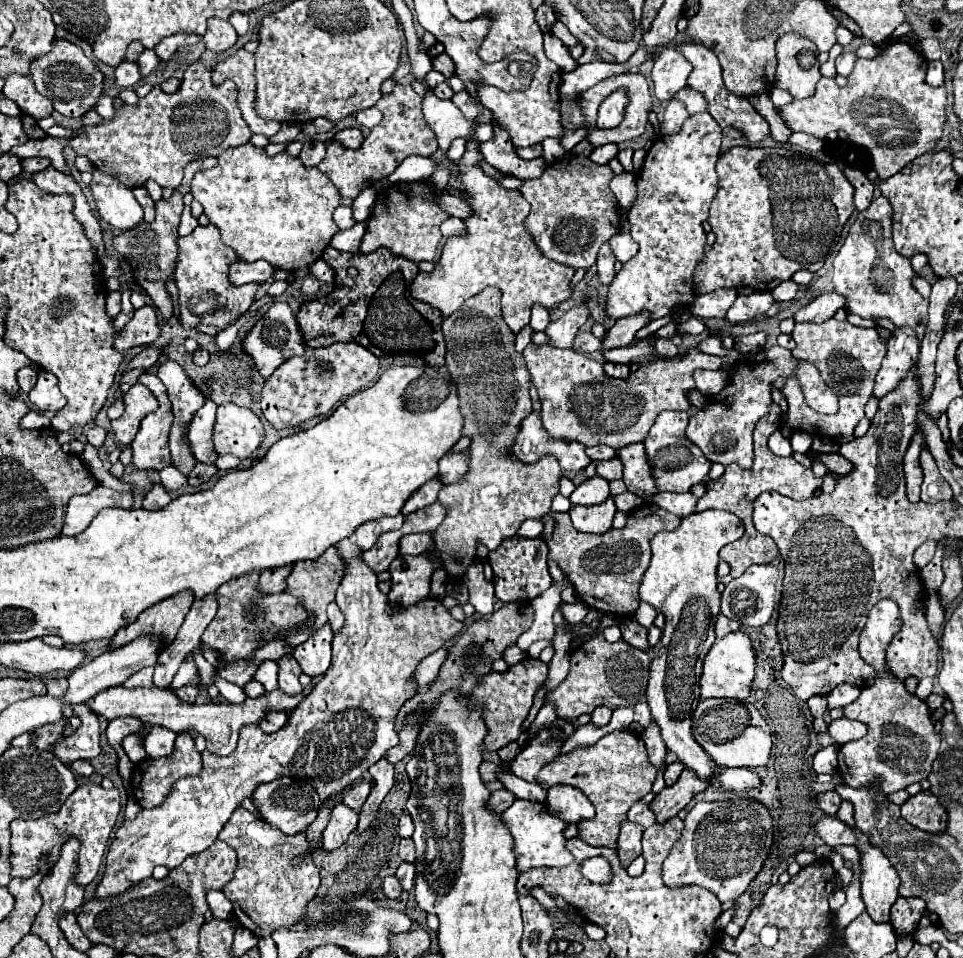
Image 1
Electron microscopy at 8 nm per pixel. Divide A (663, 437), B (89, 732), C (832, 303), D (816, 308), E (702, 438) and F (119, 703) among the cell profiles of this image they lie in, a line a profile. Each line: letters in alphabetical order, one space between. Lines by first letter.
A
B
C D
E
F

